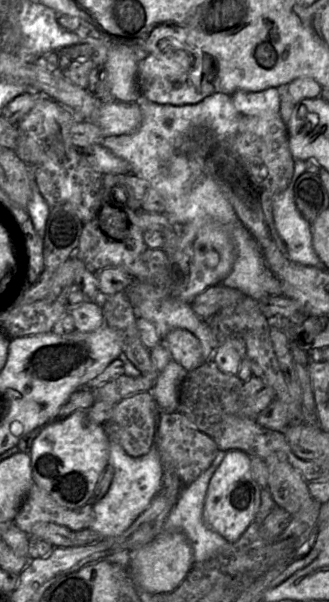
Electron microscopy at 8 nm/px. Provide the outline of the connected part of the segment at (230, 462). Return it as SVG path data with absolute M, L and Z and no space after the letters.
M229 450L209 482L203 507L204 522L228 543L238 541L254 521L262 489L253 477L251 457L241 450Z

